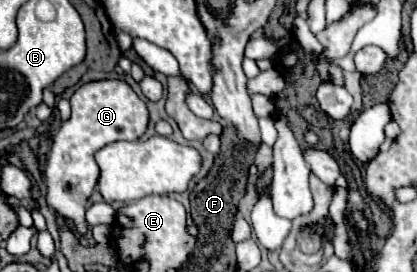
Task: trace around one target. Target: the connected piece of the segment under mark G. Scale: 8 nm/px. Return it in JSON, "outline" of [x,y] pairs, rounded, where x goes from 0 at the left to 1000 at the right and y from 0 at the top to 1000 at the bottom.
{"outline":[[[288,290],[197,313],[173,349],[168,386],[173,430],[149,452],[125,504],[106,658],[115,688],[120,768],[168,813],[177,827],[177,849],[206,857],[206,739],[225,710],[240,651],[225,563],[273,518],[331,518],[355,467],[355,401],[341,364],[331,364],[331,349],[307,320],[307,305]]]}

